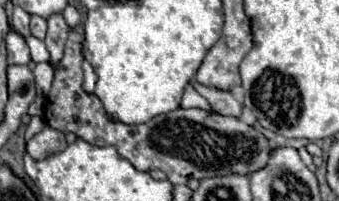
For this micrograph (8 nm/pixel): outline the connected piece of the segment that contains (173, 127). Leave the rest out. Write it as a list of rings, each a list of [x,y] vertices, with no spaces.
[[[69,31],[69,39],[65,43],[65,55],[55,69],[53,87],[47,95],[45,105],[45,121],[53,129],[63,133],[75,133],[77,137],[89,141],[91,145],[113,145],[121,159],[131,161],[137,169],[161,169],[167,173],[167,179],[173,185],[187,183],[189,177],[205,179],[213,175],[239,173],[249,175],[259,171],[269,159],[267,139],[255,131],[251,125],[243,123],[237,117],[223,117],[217,113],[201,111],[201,109],[175,109],[165,115],[157,115],[141,125],[125,125],[119,121],[111,121],[95,95],[87,95],[81,89],[83,83],[83,53],[81,53],[83,37],[77,31]]]

